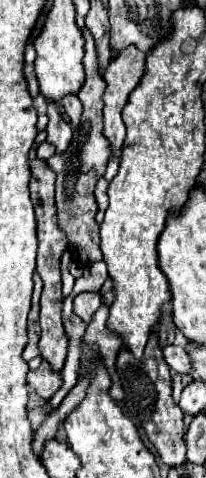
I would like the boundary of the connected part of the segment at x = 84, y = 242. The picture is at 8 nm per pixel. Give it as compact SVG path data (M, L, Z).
M83 29L85 37L85 85L79 91L79 99L83 103L83 115L79 127L73 131L73 143L71 147L61 153L53 155L47 159L49 167L55 171L55 205L57 205L57 217L59 217L59 227L69 239L69 249L73 253L75 261L83 263L95 263L101 261L101 249L99 249L99 225L95 221L97 213L97 203L93 197L93 189L99 177L105 175L105 167L109 161L109 143L103 137L103 93L105 93L105 79L99 73L99 63L97 63L97 51L93 43L93 35L89 35L89 29Z

